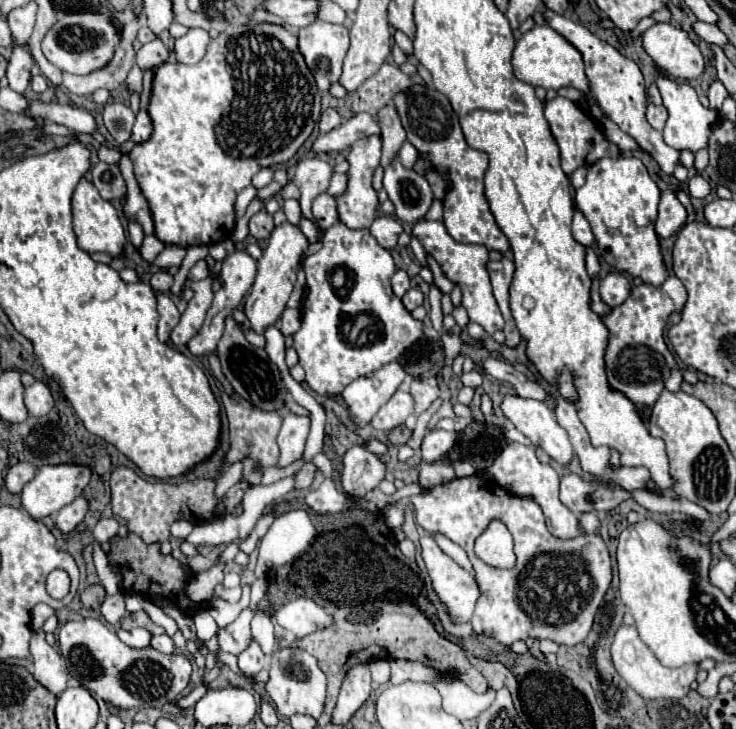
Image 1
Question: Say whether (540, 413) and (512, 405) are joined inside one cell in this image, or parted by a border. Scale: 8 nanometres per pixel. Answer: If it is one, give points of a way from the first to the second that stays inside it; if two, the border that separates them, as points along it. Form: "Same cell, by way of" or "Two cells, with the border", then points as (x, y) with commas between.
Same cell, by way of (527, 408)

